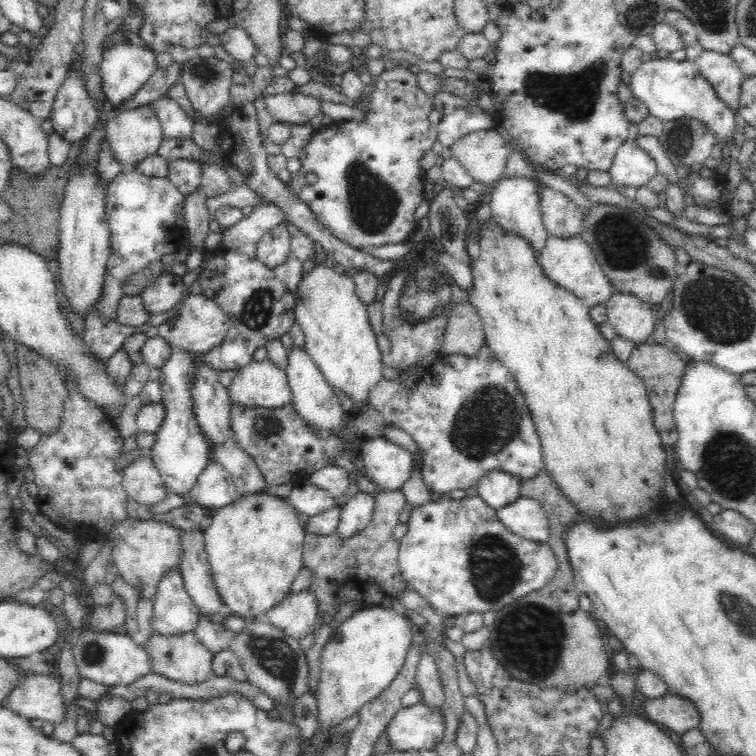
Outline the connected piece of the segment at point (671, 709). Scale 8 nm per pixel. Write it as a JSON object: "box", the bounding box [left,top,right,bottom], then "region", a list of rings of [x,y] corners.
{"box":[644,694,700,733],"region":[[[666,694],[660,698],[646,698],[644,710],[650,722],[664,724],[672,732],[683,733],[700,724],[697,705],[686,697]]]}

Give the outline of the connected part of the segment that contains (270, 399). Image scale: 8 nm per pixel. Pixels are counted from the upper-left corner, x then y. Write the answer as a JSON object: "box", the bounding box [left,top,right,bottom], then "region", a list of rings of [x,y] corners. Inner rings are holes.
{"box":[228,356,291,407],"region":[[[267,356],[263,360],[250,361],[236,370],[231,386],[228,388],[232,401],[240,405],[260,405],[261,407],[283,407],[291,404],[291,388],[285,370],[274,364]]]}

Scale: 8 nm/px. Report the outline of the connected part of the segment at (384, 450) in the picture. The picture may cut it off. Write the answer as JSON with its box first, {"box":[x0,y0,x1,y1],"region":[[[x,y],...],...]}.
{"box":[360,434,415,490],"region":[[[384,434],[367,440],[360,454],[364,475],[382,490],[400,490],[413,474],[415,458],[412,452],[386,439]]]}

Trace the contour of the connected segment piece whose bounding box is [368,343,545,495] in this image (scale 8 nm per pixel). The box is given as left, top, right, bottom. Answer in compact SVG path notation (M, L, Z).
M486 343L474 356L444 354L441 364L429 366L411 390L407 390L403 382L400 385L398 378L395 381L382 378L374 386L368 404L376 407L387 423L410 433L418 447L422 448L420 473L425 487L432 495L470 488L477 485L488 471L507 472L520 479L527 479L545 466L540 435L525 396L519 391L510 371L497 360Z

